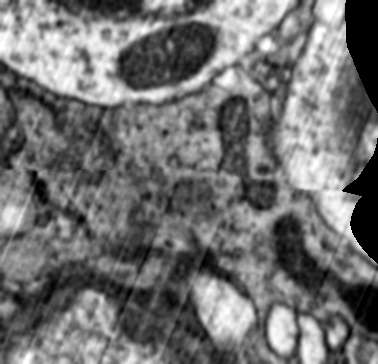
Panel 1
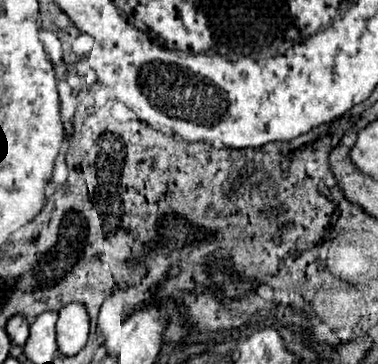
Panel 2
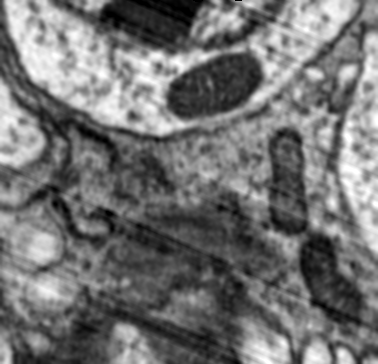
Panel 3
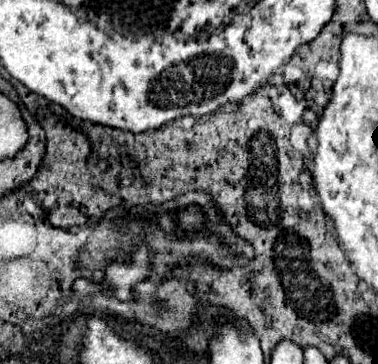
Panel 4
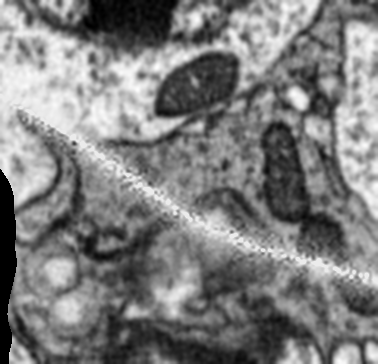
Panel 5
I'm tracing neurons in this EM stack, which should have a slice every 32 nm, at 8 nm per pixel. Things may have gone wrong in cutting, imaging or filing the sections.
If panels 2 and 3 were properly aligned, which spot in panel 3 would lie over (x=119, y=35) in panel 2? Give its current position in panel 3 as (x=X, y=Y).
(x=282, y=31)

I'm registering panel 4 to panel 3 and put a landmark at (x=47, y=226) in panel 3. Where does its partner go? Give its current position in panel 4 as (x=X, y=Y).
(x=21, y=216)

